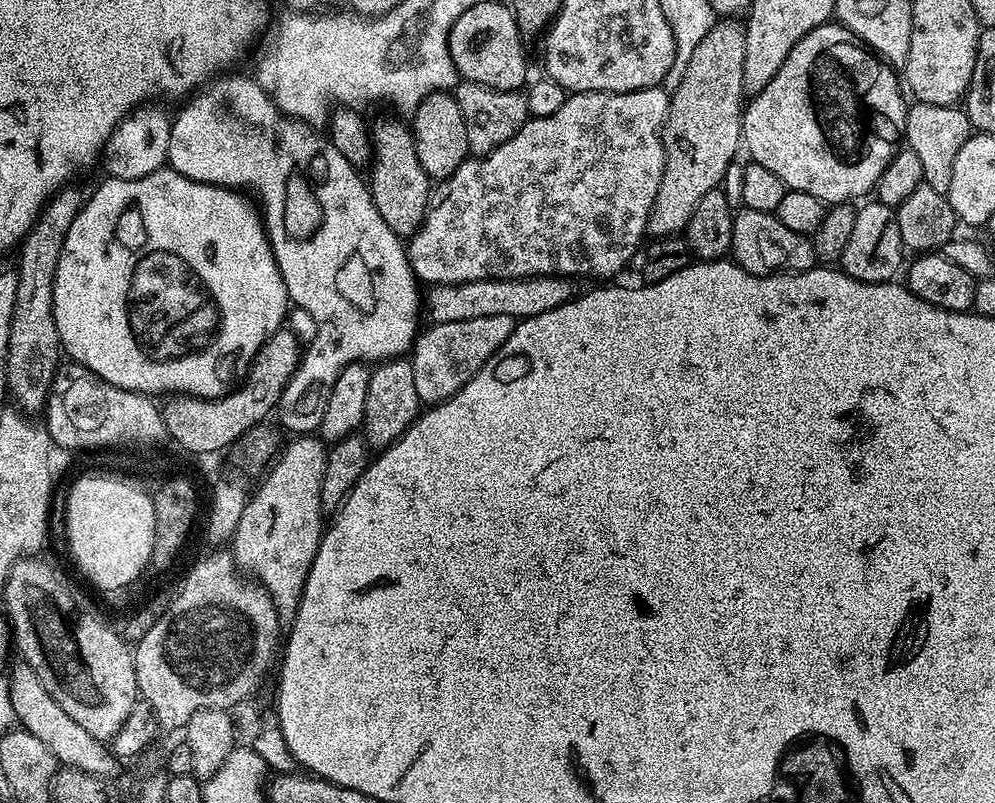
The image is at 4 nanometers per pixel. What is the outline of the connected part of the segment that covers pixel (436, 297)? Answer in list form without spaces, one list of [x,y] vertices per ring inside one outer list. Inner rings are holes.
[[[564,274],[529,276],[519,280],[465,279],[463,282],[439,282],[426,292],[426,316],[432,324],[453,324],[491,316],[527,318],[554,310],[568,300],[576,299],[577,281]]]

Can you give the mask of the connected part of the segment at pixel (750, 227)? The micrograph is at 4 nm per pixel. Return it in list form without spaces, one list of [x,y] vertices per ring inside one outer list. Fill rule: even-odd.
[[[741,207],[732,218],[731,259],[742,269],[755,276],[809,272],[817,267],[816,251],[811,239],[794,234],[778,222],[775,214]]]

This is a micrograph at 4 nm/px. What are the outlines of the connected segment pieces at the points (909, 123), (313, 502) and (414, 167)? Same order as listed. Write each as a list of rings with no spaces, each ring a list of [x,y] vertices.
[[[913,103],[908,109],[908,117],[906,118],[906,126],[904,127],[904,140],[907,147],[914,150],[914,154],[918,154],[919,161],[922,162],[922,174],[924,175],[924,183],[930,186],[930,190],[938,190],[938,194],[948,195],[950,190],[950,178],[954,175],[954,158],[958,158],[958,150],[962,150],[962,146],[966,146],[968,137],[973,135],[974,129],[967,111],[960,106],[934,106],[933,104]]]
[[[300,434],[289,440],[292,441],[285,448],[283,445],[279,449],[270,467],[263,473],[264,481],[251,493],[246,510],[242,510],[238,530],[230,541],[230,551],[237,568],[268,591],[276,613],[284,622],[290,622],[296,617],[308,571],[316,557],[320,537],[326,531],[326,510],[322,506],[322,474],[326,470],[328,448],[325,441],[312,434]]]
[[[380,116],[370,124],[372,133],[370,191],[374,206],[378,206],[378,214],[382,214],[382,222],[386,222],[386,226],[390,226],[390,230],[394,230],[396,236],[411,238],[420,231],[424,216],[428,213],[430,181],[426,170],[422,170],[422,162],[418,162],[418,150],[414,146],[411,127],[403,119],[392,116]]]

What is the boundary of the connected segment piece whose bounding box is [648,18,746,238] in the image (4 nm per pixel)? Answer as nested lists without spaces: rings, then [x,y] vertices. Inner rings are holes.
[[[724,18],[713,24],[710,32],[690,56],[686,74],[668,101],[668,117],[664,123],[664,173],[654,198],[652,212],[648,216],[648,232],[663,238],[683,233],[690,218],[702,202],[702,194],[721,187],[726,170],[737,159],[736,151],[742,148],[742,121],[746,107],[746,93],[742,67],[745,61],[745,34],[743,25],[732,18]]]

